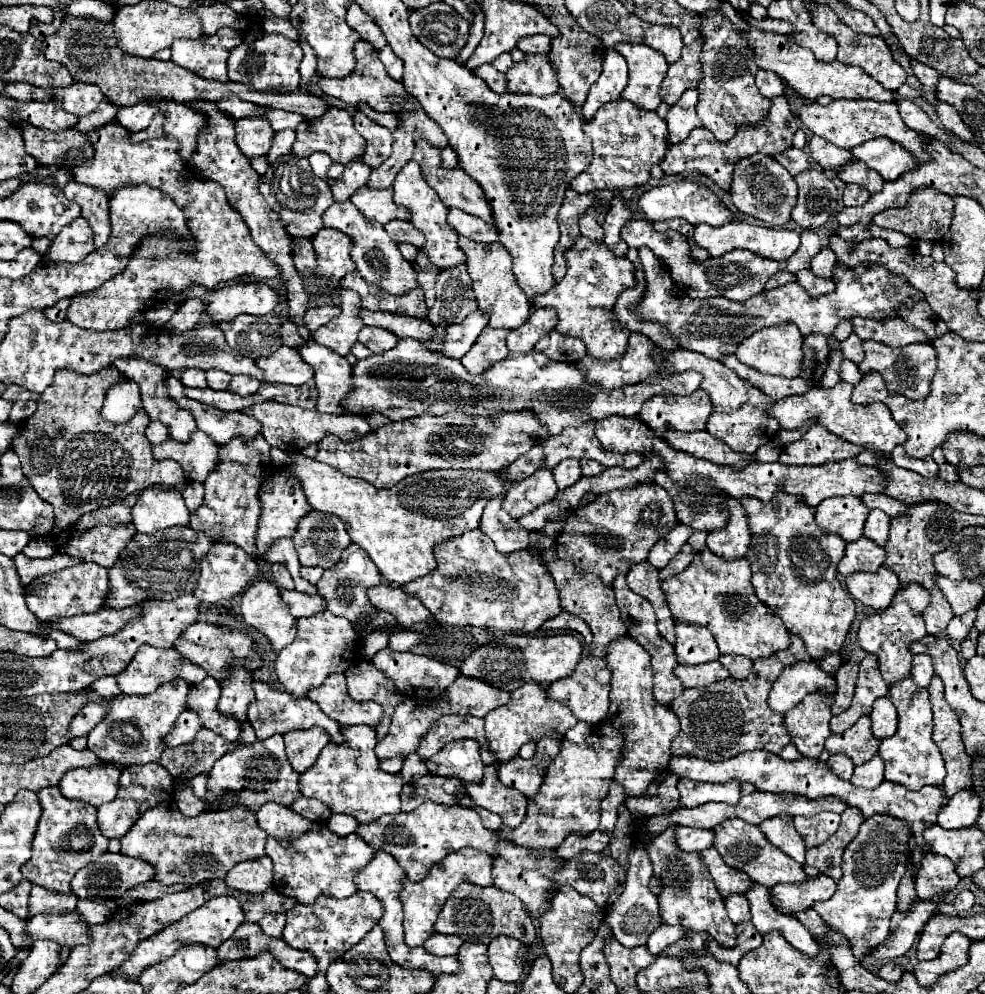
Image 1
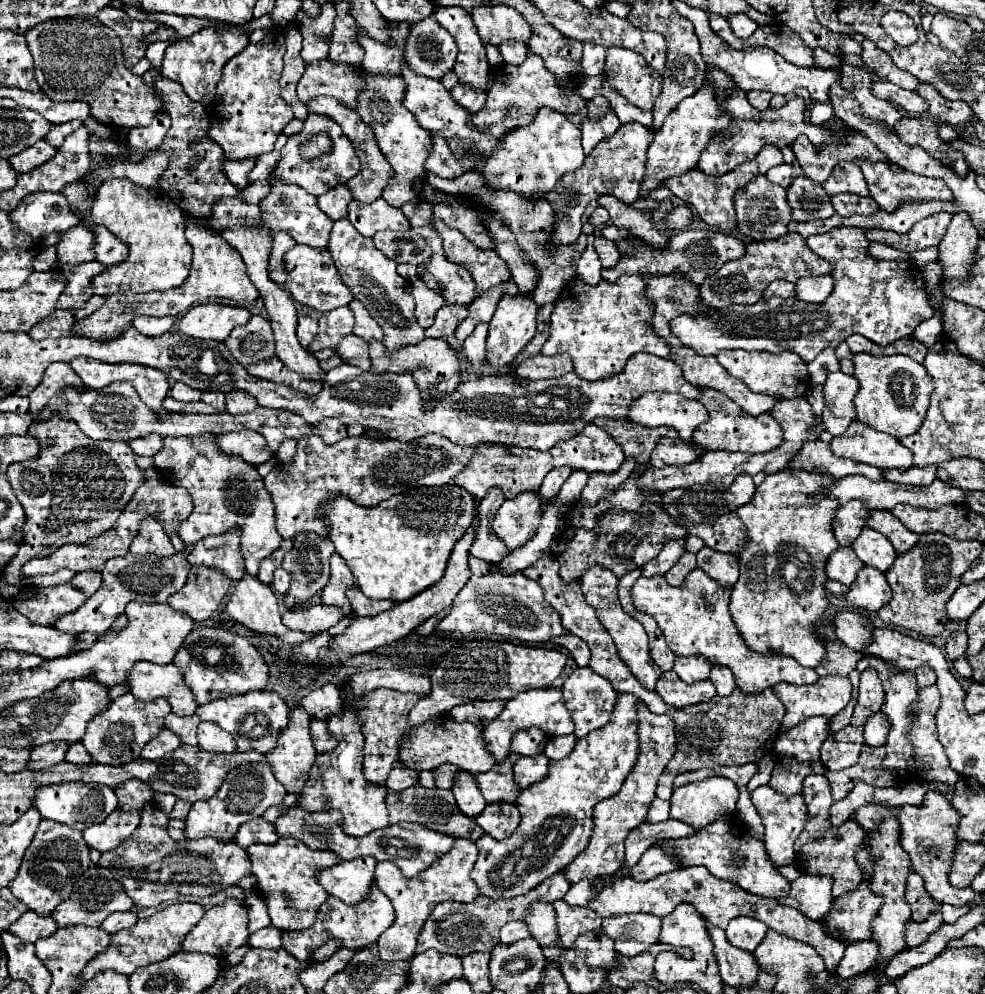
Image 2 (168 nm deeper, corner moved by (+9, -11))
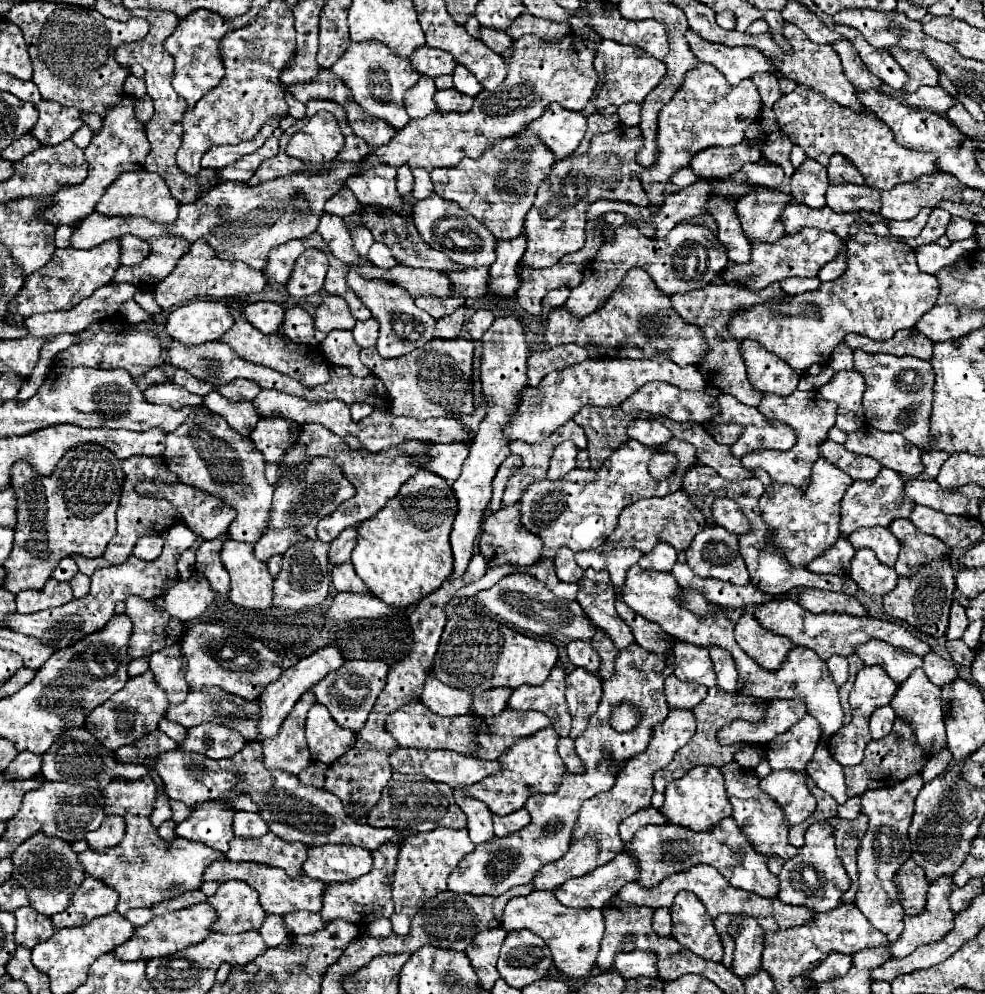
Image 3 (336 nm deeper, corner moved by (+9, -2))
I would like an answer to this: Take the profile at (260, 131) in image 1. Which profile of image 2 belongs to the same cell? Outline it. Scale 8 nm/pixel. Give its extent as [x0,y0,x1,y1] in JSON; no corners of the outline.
[209,30,293,162]

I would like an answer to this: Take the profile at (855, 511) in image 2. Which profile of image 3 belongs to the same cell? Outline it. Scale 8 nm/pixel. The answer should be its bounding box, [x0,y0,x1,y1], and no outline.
[841,469,915,537]

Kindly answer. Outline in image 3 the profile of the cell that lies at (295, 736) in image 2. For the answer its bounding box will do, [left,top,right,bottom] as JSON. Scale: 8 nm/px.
[263,697,313,775]

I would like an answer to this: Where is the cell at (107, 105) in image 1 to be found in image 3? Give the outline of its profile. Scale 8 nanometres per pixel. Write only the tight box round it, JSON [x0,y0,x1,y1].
[31,101,83,145]

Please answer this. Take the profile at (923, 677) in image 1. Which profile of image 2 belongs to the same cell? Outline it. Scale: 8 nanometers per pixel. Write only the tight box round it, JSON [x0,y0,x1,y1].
[915,666,935,688]

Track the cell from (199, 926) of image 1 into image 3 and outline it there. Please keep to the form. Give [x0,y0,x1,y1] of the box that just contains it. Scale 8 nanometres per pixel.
[207,883,265,933]

